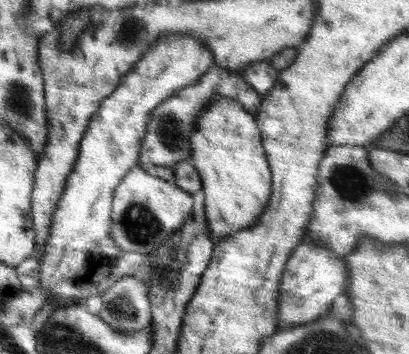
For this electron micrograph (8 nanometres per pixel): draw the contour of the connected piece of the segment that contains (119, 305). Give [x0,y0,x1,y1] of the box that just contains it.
[99,275,150,332]

